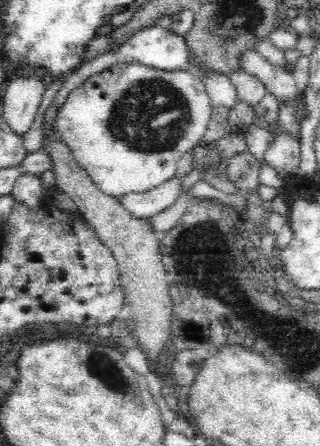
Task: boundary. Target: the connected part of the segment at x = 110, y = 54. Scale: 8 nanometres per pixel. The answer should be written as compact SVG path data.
M158 24L141 29L140 32L133 34L125 41L119 49L105 51L105 53L97 55L94 59L88 61L88 64L84 64L83 67L77 68L76 72L64 82L63 87L56 94L53 103L45 112L45 122L55 122L58 110L60 110L60 107L64 104L64 101L72 89L76 86L80 86L88 76L92 76L92 74L96 74L96 72L100 72L100 70L106 70L106 68L110 68L112 64L140 63L144 64L146 67L154 67L158 70L188 71L192 70L192 59L190 58L191 54L189 53L189 48L184 35L176 34L175 32L172 32L171 29L162 28Z

